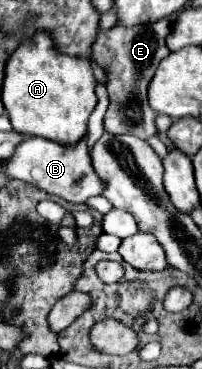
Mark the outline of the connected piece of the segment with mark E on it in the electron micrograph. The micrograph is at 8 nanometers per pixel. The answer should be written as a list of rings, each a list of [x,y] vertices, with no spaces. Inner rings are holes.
[[[161,19],[151,25],[135,25],[123,27],[115,25],[107,31],[99,31],[97,41],[93,45],[91,63],[97,63],[107,73],[107,91],[109,91],[109,109],[105,113],[105,131],[113,135],[135,135],[141,139],[149,139],[157,133],[155,119],[157,113],[147,103],[147,85],[157,69],[157,65],[171,53],[165,45],[165,37],[171,31],[171,19]]]

